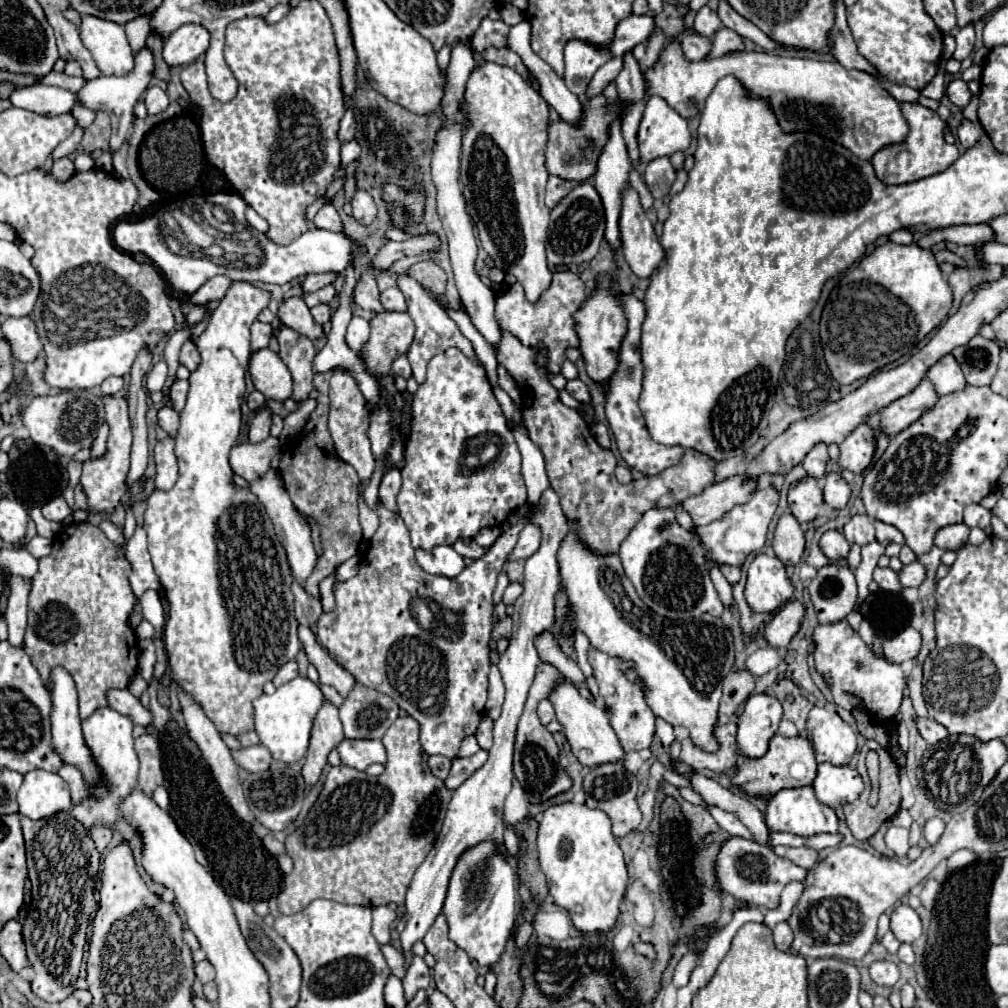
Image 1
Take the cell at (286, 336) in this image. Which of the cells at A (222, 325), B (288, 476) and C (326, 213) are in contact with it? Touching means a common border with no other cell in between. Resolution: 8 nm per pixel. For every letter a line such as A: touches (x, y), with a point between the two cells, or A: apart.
A: apart
B: touches (312, 380)
C: apart

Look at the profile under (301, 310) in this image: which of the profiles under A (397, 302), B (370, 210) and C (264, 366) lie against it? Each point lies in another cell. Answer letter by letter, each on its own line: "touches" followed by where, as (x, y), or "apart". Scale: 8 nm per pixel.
A: apart
B: apart
C: apart

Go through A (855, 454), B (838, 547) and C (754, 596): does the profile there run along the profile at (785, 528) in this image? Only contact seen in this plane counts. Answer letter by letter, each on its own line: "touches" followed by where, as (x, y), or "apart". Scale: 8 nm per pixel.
A: apart
B: apart
C: touches (780, 560)

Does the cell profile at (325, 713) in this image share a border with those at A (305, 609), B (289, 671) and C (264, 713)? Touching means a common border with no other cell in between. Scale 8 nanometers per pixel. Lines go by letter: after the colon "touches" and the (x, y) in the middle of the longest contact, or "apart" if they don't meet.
A: apart
B: apart
C: touches (311, 731)

